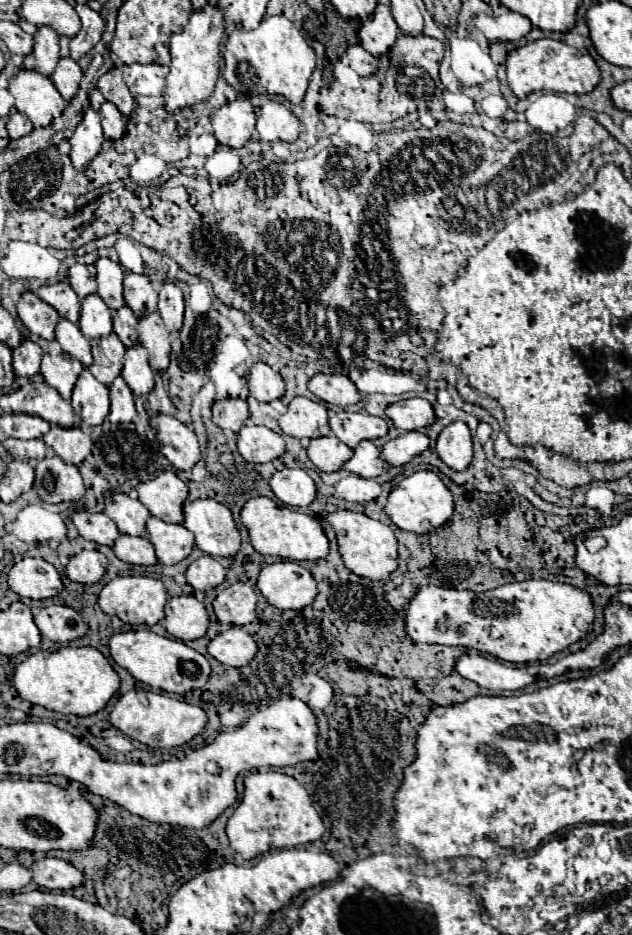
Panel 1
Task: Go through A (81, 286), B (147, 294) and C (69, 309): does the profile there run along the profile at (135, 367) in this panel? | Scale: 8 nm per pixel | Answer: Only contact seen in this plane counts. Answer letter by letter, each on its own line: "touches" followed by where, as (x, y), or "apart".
A: apart
B: apart
C: apart

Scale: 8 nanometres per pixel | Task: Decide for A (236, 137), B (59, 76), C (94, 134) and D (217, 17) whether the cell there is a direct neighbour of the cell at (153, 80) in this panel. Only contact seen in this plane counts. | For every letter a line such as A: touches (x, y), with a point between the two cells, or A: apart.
A: apart
B: apart
C: apart
D: touches (165, 80)

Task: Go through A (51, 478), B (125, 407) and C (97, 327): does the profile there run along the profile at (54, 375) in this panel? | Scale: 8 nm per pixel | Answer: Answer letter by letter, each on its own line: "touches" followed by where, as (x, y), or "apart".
A: apart
B: apart
C: apart

